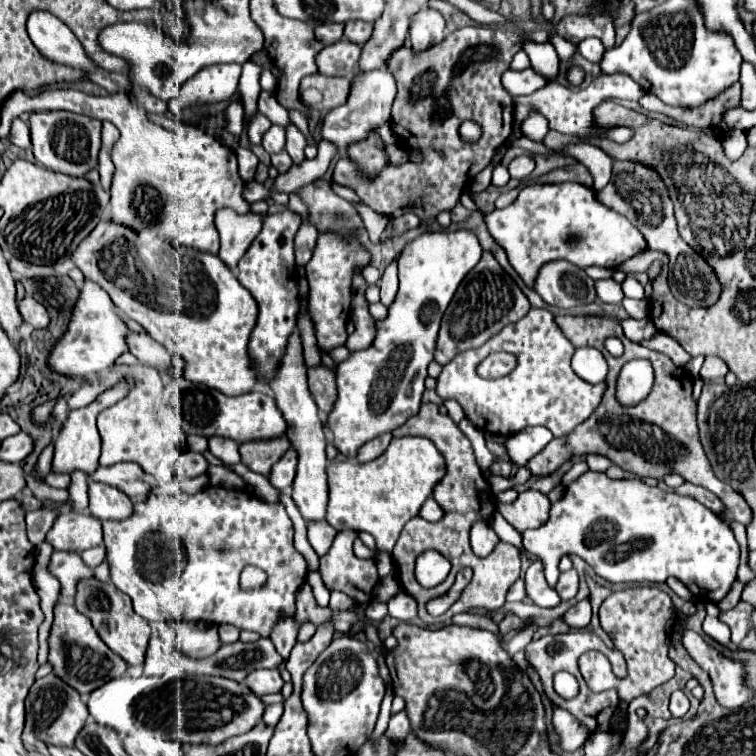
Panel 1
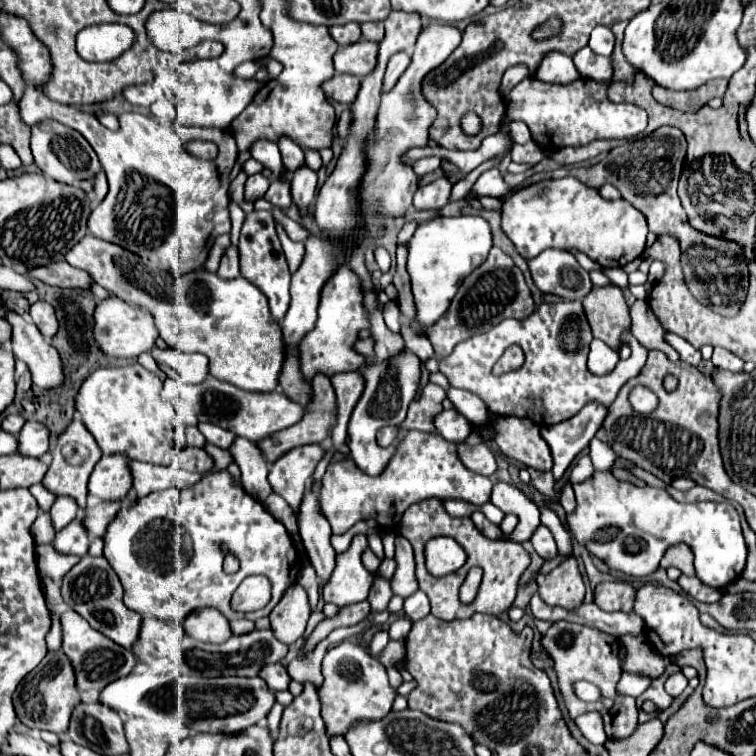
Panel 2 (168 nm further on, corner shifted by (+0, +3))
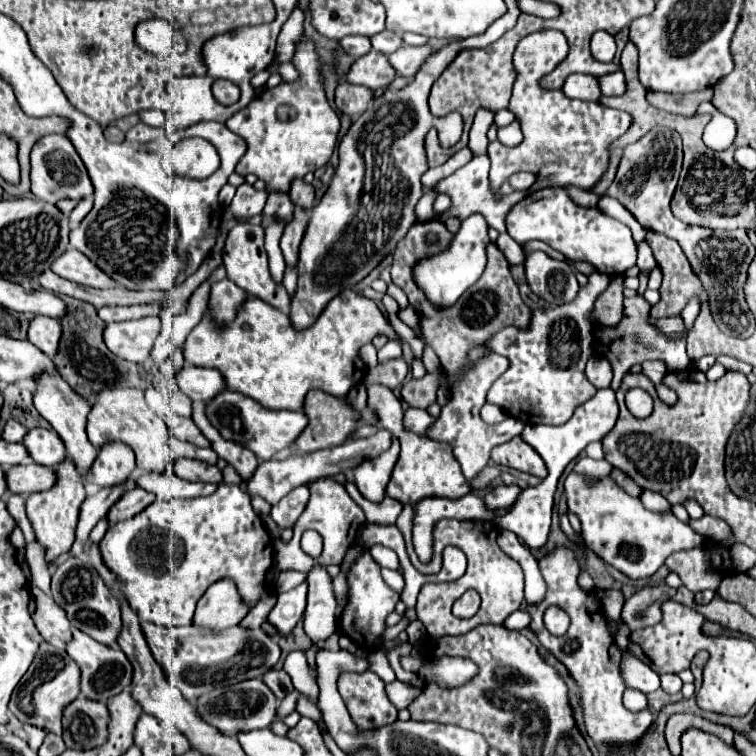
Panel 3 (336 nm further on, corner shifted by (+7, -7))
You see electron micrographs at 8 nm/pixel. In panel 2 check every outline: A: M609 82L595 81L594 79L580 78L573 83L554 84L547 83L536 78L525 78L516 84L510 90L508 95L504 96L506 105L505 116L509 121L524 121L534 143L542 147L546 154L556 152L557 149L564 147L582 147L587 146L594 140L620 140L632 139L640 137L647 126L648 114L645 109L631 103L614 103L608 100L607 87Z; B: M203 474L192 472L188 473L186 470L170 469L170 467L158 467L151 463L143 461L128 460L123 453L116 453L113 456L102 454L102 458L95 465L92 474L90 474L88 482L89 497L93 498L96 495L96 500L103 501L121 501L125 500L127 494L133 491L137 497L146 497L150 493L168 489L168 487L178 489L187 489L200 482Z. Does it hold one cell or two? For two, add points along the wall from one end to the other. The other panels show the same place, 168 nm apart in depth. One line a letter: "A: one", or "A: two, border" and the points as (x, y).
A: one
B: two, border (129, 460), (130, 475), (132, 490)

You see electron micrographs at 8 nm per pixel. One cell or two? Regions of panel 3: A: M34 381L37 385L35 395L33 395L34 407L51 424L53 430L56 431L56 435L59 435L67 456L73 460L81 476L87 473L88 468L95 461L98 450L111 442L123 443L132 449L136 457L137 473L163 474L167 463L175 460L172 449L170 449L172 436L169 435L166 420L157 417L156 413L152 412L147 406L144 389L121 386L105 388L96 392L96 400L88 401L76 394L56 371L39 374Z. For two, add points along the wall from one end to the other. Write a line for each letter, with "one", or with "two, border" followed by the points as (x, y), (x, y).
A: two, border (92, 401), (86, 415), (85, 432), (88, 441), (97, 450)

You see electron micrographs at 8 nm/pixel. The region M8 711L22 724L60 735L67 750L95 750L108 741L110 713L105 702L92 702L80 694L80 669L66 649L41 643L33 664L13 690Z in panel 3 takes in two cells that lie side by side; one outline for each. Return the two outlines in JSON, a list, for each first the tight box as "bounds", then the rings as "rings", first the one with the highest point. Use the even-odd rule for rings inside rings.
[{"bounds":[8,643,80,736],"rings":[[[41,643],[33,664],[13,690],[8,711],[22,724],[62,736],[63,710],[80,695],[80,669],[66,649]]]},{"bounds":[62,694,110,750],"rings":[[[80,694],[63,710],[62,738],[67,750],[98,749],[107,743],[109,734],[110,713],[105,702],[92,702]]]}]

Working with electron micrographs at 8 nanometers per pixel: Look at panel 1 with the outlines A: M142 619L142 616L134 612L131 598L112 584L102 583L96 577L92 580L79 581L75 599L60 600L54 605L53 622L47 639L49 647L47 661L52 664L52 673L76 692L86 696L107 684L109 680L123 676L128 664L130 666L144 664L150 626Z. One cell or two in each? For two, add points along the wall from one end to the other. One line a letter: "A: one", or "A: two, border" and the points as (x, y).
A: two, border (71, 600), (74, 606), (90, 621), (98, 637), (105, 645), (128, 663)

